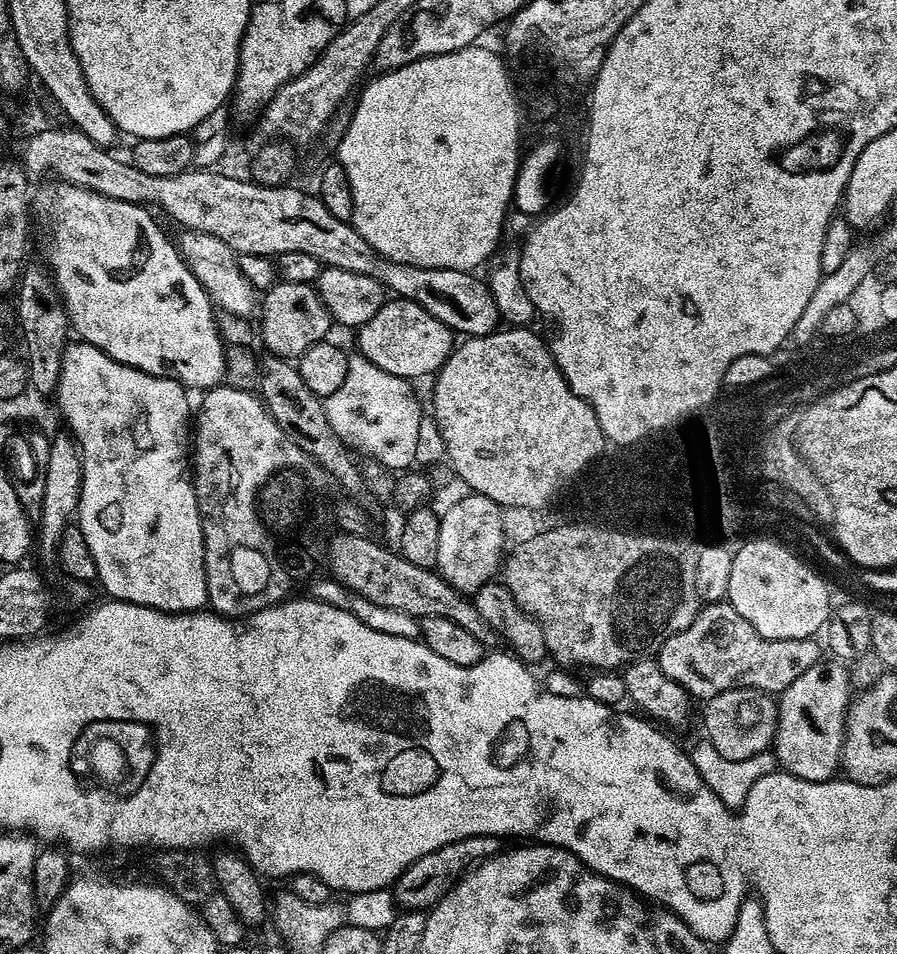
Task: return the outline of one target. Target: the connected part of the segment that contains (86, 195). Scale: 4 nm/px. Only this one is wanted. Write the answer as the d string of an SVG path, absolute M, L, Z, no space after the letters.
M48 182L34 192L34 216L48 223L48 264L51 279L54 281L55 291L60 296L64 295L62 309L67 316L71 331L77 332L79 339L86 344L98 346L110 358L122 362L131 368L142 370L146 374L155 376L168 376L184 385L185 389L200 388L207 390L215 388L226 376L226 345L221 340L217 328L217 313L214 311L212 299L208 291L194 278L194 274L186 266L184 257L180 255L180 249L175 243L168 241L168 236L156 225L153 213L147 207L138 204L127 204L114 198L106 198L94 190L86 190L82 186L65 184L63 182Z

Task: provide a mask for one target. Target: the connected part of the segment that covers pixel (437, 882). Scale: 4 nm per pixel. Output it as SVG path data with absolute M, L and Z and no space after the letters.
M474 836L438 846L430 854L422 854L401 876L394 885L395 903L404 910L428 910L437 904L466 873L472 871L481 860L495 856L501 851L502 840L498 836Z

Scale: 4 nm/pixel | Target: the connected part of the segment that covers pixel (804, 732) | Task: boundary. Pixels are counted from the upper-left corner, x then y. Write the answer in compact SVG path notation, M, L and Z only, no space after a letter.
M832 658L821 659L820 663L810 666L806 674L794 678L776 700L776 733L772 739L771 751L776 755L777 765L792 776L806 782L826 782L837 775L841 767L840 751L844 745L844 720L848 717L848 705L853 699L852 684L843 663Z

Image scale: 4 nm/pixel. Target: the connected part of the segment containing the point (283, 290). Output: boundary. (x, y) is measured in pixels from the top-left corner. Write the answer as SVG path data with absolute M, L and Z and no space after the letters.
M284 280L273 284L263 293L262 312L263 308L264 317L258 324L259 339L264 339L264 348L269 353L283 358L299 358L310 346L324 342L326 330L334 322L315 287L302 282Z

